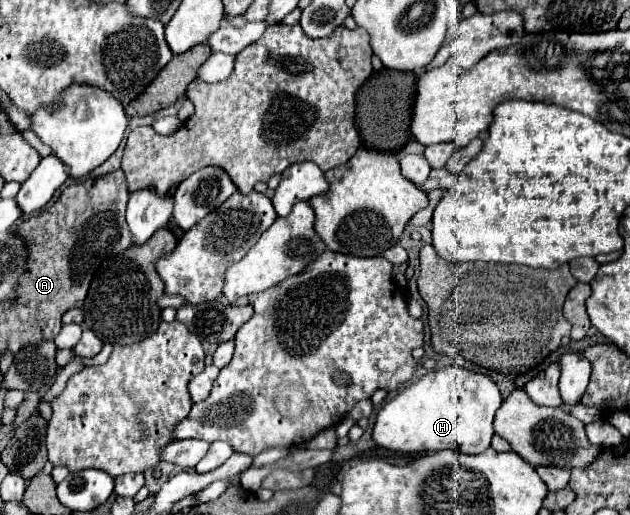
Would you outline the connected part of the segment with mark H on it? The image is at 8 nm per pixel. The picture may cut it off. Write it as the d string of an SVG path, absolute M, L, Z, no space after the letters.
M457 365L429 371L383 405L373 427L373 439L377 445L401 453L433 453L451 449L477 455L491 443L493 415L501 401L499 387L487 373L469 371Z

